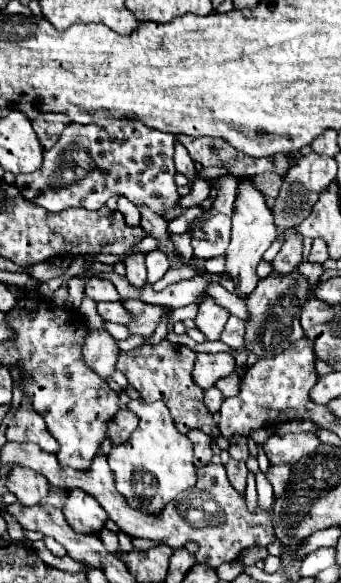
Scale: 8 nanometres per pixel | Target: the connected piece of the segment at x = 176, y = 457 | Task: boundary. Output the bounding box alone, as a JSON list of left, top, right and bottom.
[107,400,197,514]

